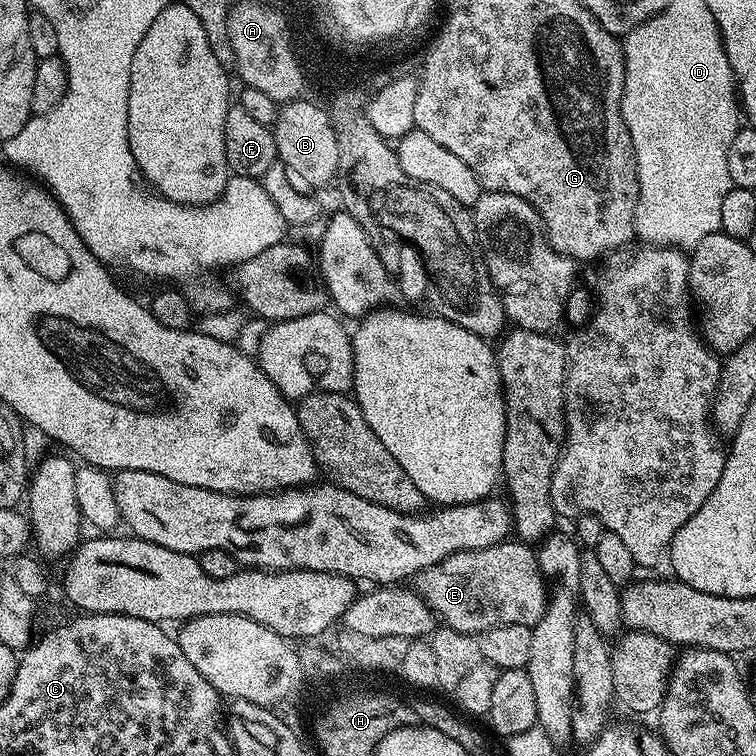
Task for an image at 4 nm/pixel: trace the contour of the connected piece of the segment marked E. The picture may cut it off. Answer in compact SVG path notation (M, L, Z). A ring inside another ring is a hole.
M512 538L482 550L450 554L421 572L418 581L418 595L436 620L459 632L483 634L503 624L531 628L548 608L550 588L540 572L536 548Z

